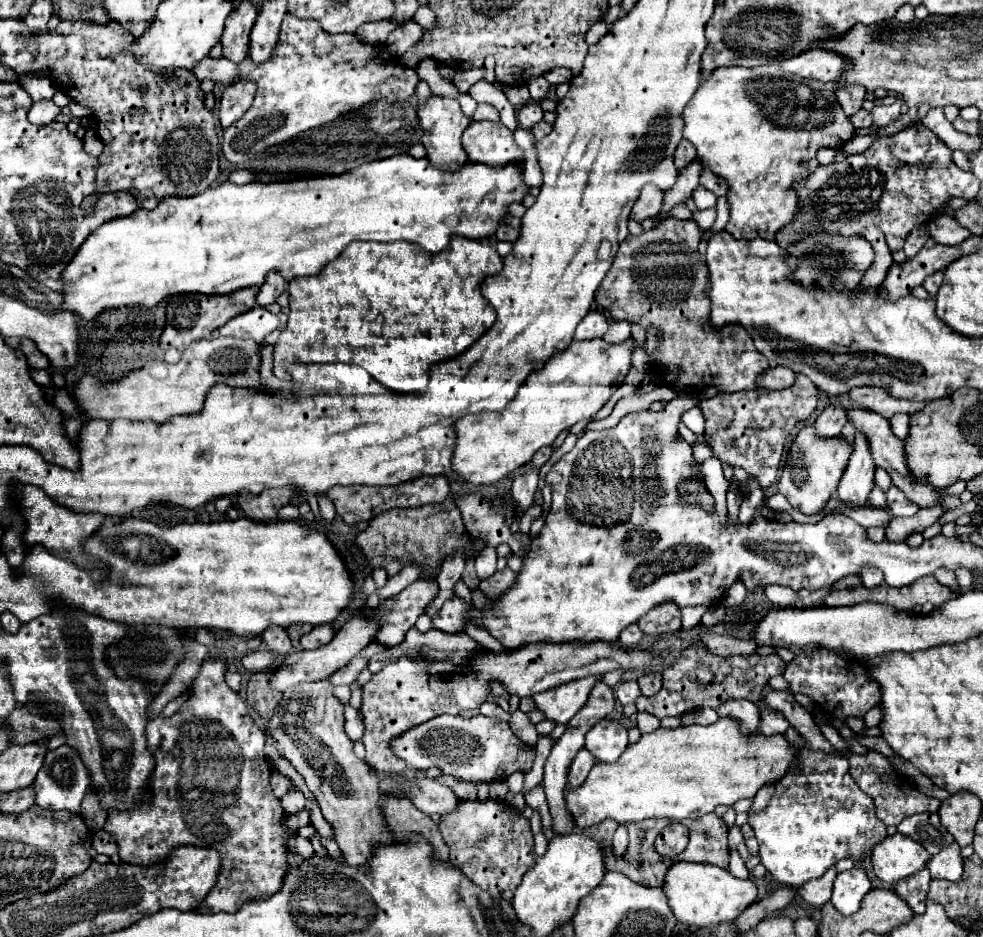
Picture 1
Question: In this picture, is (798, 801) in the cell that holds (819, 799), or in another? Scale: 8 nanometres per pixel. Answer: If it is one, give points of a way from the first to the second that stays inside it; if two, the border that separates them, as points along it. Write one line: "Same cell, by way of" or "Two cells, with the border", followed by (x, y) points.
Same cell, by way of (809, 800)

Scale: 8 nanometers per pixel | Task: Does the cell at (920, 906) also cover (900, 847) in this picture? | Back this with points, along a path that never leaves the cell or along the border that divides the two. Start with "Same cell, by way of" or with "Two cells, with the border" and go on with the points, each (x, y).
Two cells, with the border (892, 887), (894, 882), (902, 880), (902, 878), (907, 878), (908, 876), (914, 875), (916, 872), (922, 871), (925, 867)

